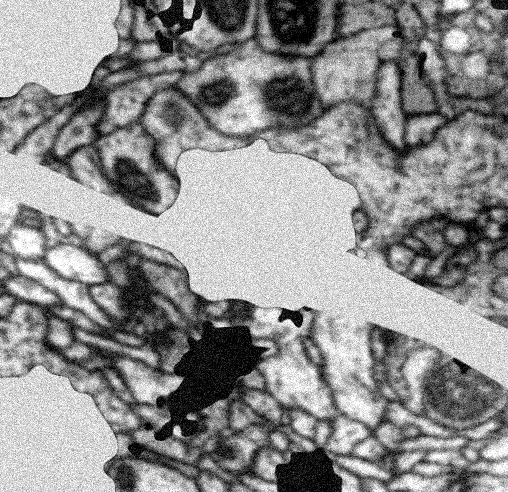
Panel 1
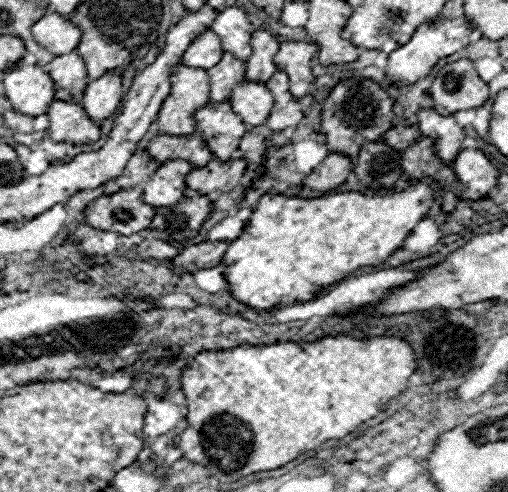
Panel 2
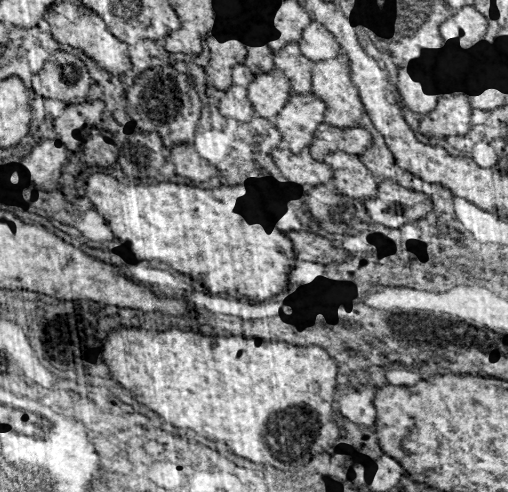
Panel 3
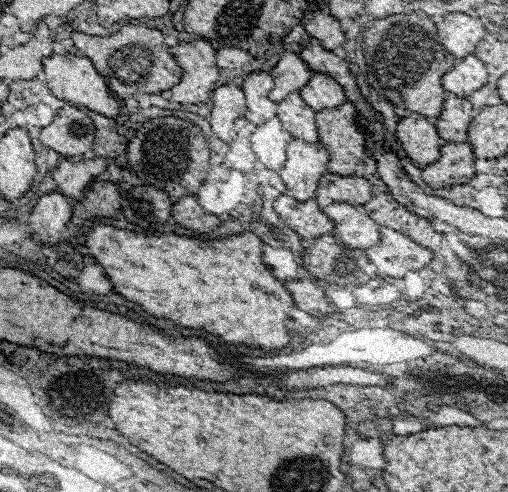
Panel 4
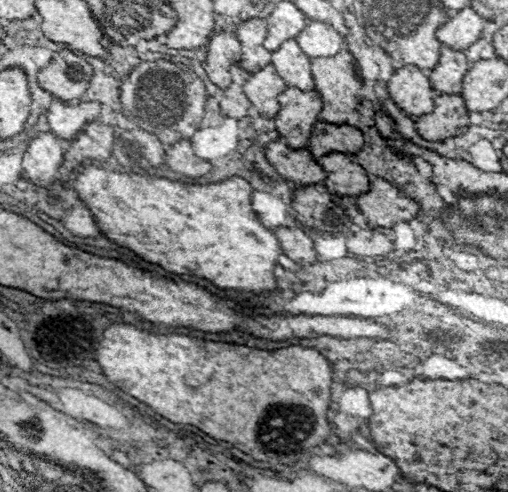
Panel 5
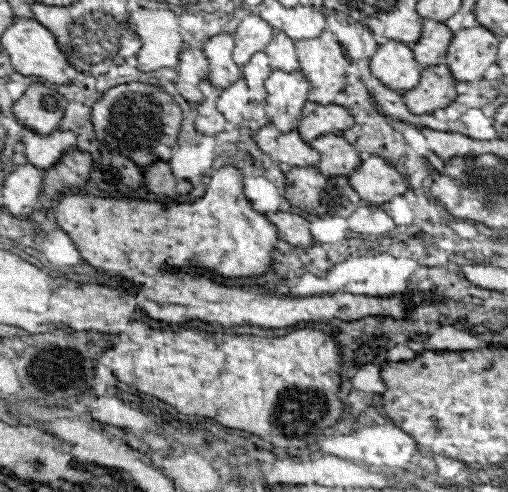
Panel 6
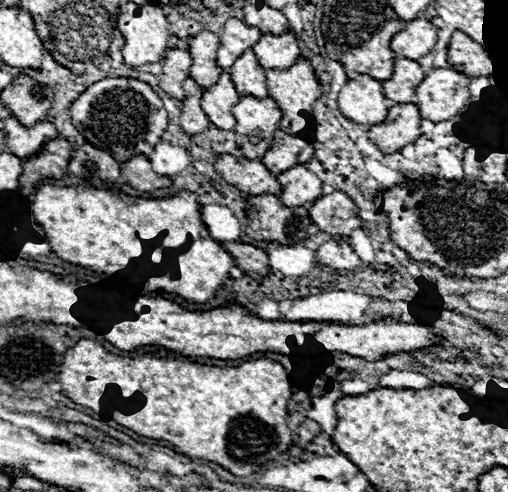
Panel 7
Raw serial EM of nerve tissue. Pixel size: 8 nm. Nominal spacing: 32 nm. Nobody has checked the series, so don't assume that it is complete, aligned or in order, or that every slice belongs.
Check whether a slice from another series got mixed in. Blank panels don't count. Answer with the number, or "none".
1

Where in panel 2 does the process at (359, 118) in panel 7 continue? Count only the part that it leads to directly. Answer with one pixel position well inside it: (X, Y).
(102, 97)

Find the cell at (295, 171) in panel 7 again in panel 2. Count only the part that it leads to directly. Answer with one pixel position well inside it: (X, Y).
(168, 184)

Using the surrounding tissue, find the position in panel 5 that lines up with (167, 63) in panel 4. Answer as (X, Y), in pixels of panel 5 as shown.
(164, 9)

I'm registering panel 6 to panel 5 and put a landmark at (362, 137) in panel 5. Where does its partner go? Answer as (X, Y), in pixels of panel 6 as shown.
(353, 115)

